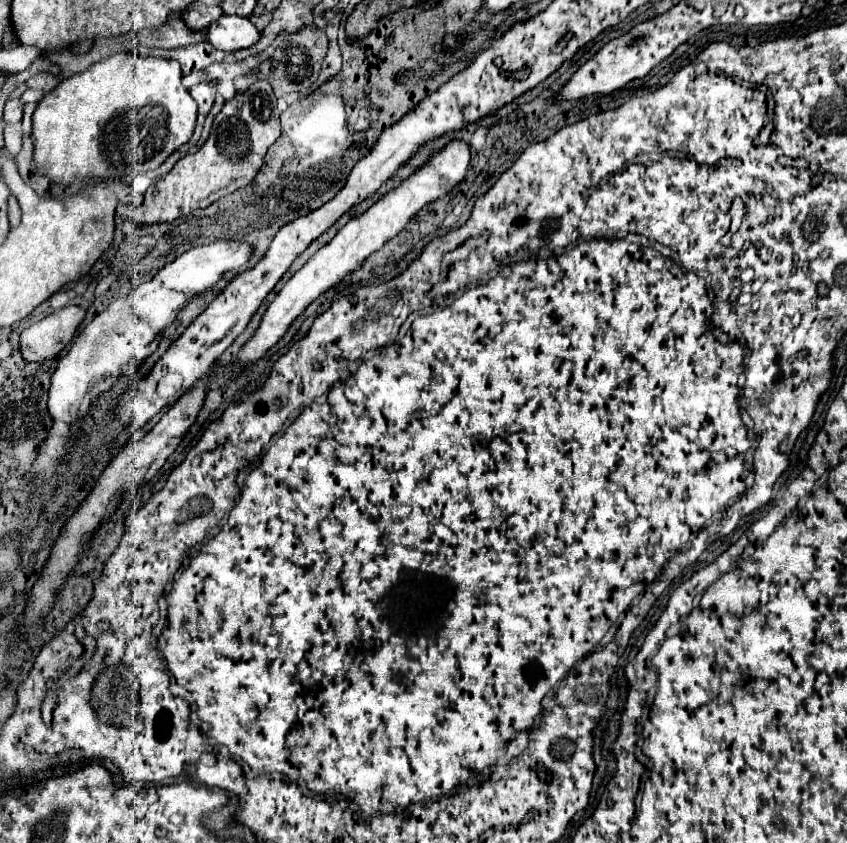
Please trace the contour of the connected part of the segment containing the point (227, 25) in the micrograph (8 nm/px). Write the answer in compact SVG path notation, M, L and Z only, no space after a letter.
M223 14L217 22L209 24L207 34L209 42L225 52L249 48L259 40L259 30L249 18L229 16L229 14Z

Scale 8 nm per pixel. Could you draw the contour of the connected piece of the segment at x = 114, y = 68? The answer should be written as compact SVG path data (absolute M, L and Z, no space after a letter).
M117 52L91 64L85 72L63 80L55 90L43 96L33 114L33 160L37 170L53 182L73 182L77 178L125 178L133 168L137 168L137 172L159 168L171 152L191 138L195 120L197 102L181 84L179 62Z

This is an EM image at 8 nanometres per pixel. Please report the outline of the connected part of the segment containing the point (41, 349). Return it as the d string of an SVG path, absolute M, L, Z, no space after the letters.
M67 306L25 328L19 338L23 360L39 362L55 358L73 340L75 330L83 318L85 318L83 308Z

